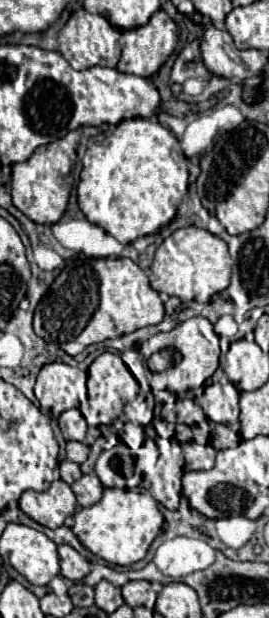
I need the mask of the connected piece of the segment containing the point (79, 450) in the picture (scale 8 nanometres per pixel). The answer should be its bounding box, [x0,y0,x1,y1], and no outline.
[66,442,90,464]

